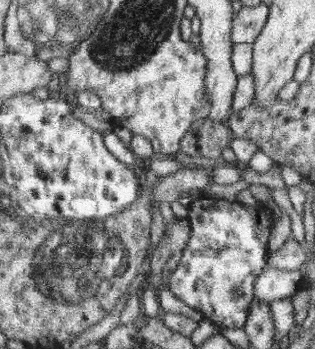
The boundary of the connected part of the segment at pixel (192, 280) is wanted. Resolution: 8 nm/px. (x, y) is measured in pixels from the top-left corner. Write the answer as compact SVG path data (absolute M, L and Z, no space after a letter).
M203 196L188 207L188 220L191 223L191 241L183 251L179 265L168 282L171 292L186 305L200 311L219 327L245 328L253 302L257 302L256 278L269 267L268 242L274 228L274 218L266 212L264 203L250 206L225 199Z

